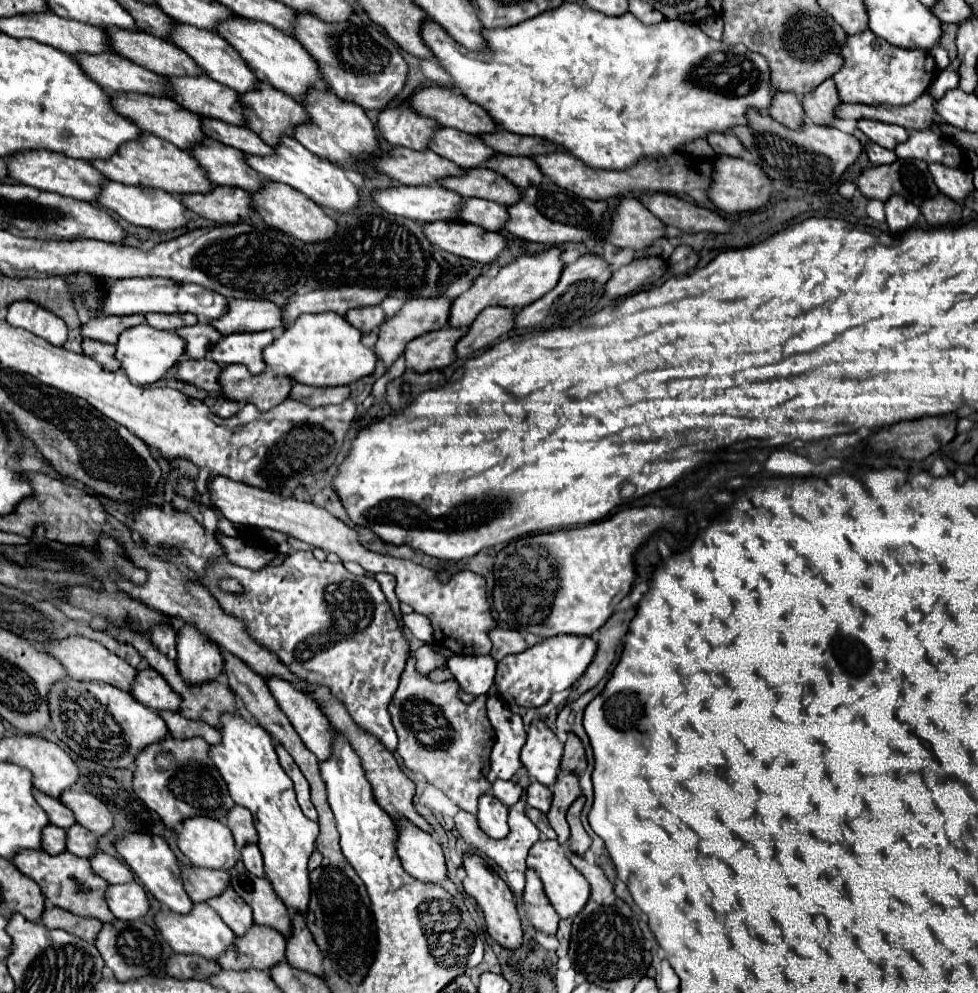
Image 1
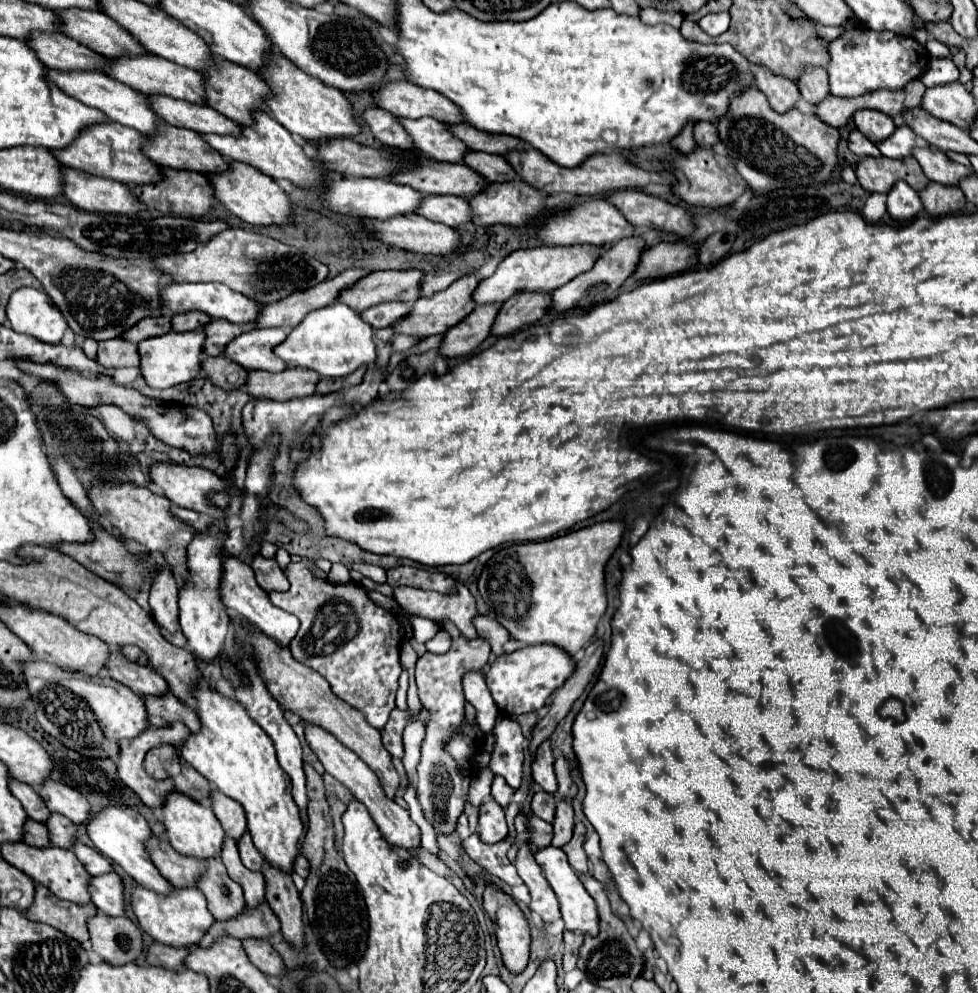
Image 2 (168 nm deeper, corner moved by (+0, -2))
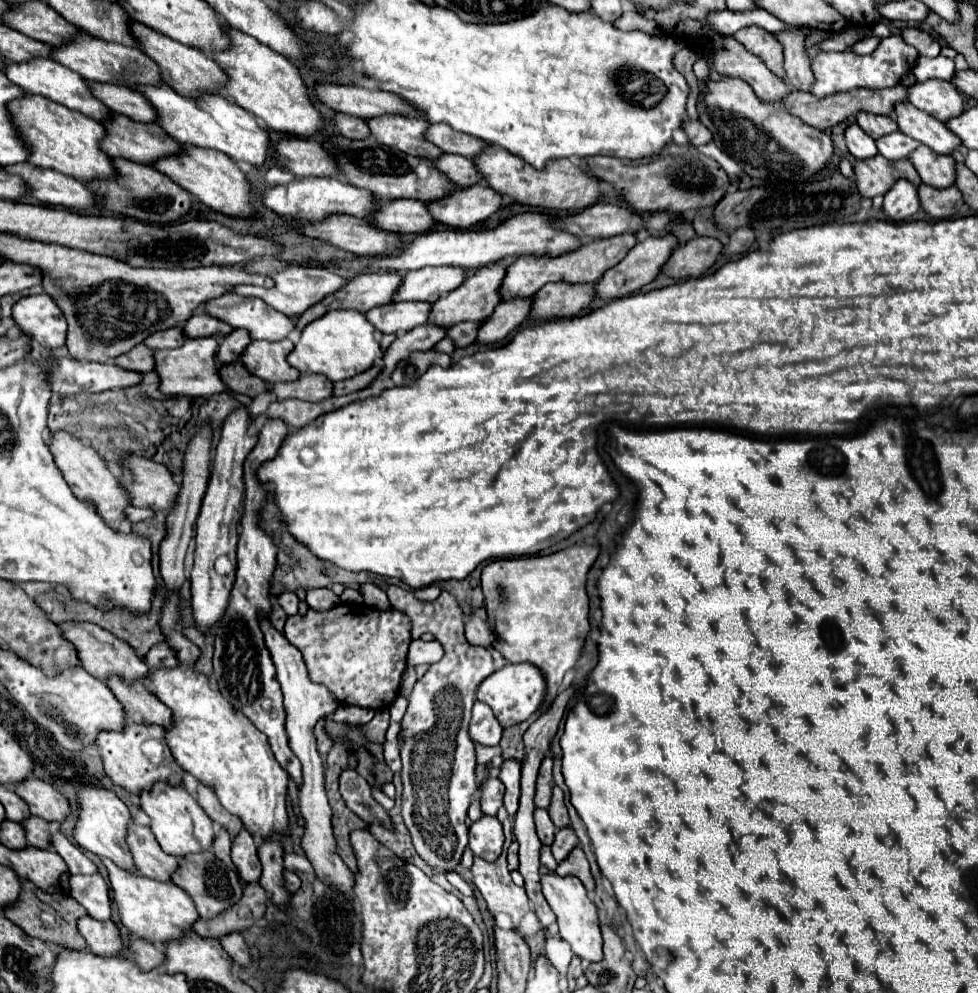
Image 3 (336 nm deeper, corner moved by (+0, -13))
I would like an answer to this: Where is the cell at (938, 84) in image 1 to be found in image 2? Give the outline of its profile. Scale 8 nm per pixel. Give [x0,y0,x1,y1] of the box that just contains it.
[922,57,958,87]

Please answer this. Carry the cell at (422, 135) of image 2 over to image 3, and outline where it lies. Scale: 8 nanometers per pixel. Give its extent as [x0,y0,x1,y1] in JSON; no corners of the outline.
[366,116,444,162]

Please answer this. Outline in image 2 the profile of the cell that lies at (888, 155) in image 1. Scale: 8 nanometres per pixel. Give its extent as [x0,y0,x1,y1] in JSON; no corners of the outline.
[848,129,880,157]

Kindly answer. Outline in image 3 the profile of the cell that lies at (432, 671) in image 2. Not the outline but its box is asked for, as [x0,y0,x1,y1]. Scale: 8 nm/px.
[388,584,494,872]

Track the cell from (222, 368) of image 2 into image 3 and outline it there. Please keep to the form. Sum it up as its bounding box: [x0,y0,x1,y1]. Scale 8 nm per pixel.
[220,362,266,398]

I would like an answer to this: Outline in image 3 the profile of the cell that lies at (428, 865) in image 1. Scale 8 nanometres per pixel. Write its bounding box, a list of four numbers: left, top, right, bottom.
[340,768,394,828]

